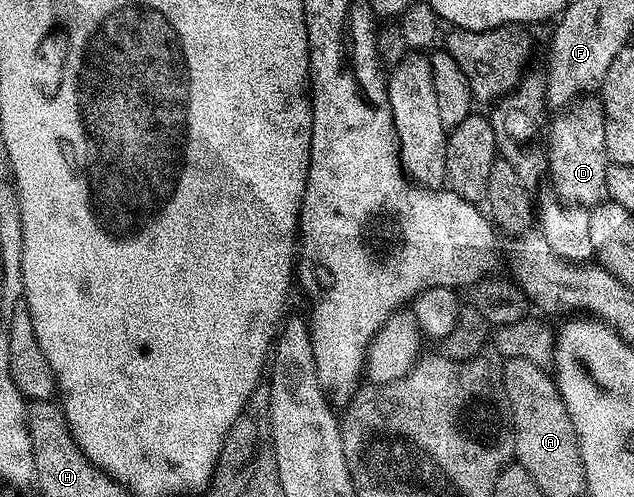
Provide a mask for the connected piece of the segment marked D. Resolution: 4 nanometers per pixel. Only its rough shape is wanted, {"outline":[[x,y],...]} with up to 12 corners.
{"outline":[[584,94],[551,121],[548,170],[565,204],[605,199],[604,107]]}

